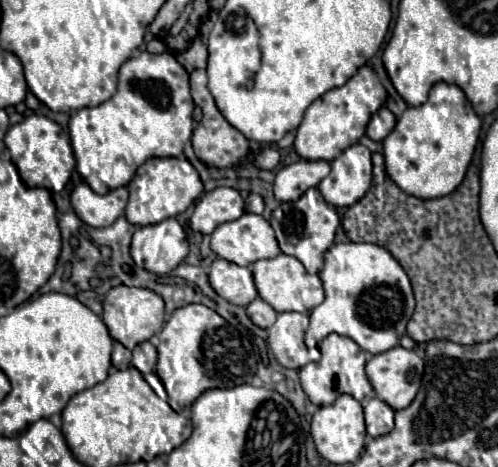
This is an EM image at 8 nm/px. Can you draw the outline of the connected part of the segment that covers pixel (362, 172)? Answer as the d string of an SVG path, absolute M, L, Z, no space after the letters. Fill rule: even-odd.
M352 144L332 162L332 172L318 184L318 190L328 204L348 208L366 194L370 182L370 150L362 144Z

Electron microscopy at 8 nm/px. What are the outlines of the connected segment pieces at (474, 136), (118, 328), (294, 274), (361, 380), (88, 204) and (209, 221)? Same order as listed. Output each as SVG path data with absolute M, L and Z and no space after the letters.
M438 82L426 104L406 108L390 136L384 140L386 172L406 194L418 198L440 198L454 192L474 156L482 120L456 84Z
M116 286L104 298L104 324L110 330L110 336L132 350L136 344L150 340L158 334L164 326L164 300L146 288L130 288L130 286Z
M280 254L270 260L258 260L252 264L254 282L258 288L258 296L266 300L276 312L310 312L314 306L318 306L325 299L324 288L317 274L309 274L306 268L302 268L302 262L294 256Z
M330 334L322 340L320 352L322 352L322 358L318 362L306 364L304 368L298 370L302 390L306 392L306 396L310 398L312 404L316 404L316 406L332 404L340 394L350 394L356 400L364 400L366 396L374 394L372 384L364 372L366 352L354 340L350 340L348 336Z
M80 184L74 188L70 202L72 202L76 216L82 222L86 222L94 228L106 228L124 214L124 208L128 204L128 190L116 188L116 190L110 190L108 194L100 196L96 192L92 192L88 184Z
M214 188L202 194L194 206L190 228L200 234L212 234L218 224L238 220L244 214L244 200L234 188Z

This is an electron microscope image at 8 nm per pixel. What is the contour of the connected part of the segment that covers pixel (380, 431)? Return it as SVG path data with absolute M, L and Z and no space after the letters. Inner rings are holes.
M370 398L364 400L362 406L366 416L366 432L370 438L384 436L394 428L394 410L386 402L378 398Z

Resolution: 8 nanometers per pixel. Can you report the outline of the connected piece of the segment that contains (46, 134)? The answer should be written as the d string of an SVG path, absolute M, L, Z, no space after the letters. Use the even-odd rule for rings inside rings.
M28 116L22 122L14 124L6 136L4 144L10 150L12 162L16 164L20 178L26 186L36 186L36 188L48 188L50 192L60 192L66 182L72 176L72 170L76 166L72 144L68 132L64 132L54 120L46 116Z

